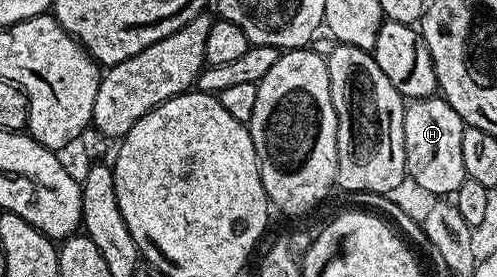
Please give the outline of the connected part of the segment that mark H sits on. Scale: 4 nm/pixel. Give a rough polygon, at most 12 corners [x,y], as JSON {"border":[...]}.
{"border":[[442,96],[403,111],[407,177],[432,196],[468,178],[465,123]]}

